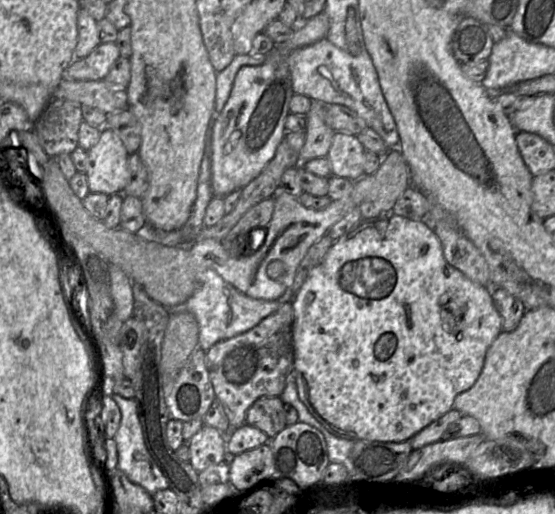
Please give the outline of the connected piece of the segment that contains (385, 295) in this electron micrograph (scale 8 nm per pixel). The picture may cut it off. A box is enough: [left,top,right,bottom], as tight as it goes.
[292,211,503,442]

